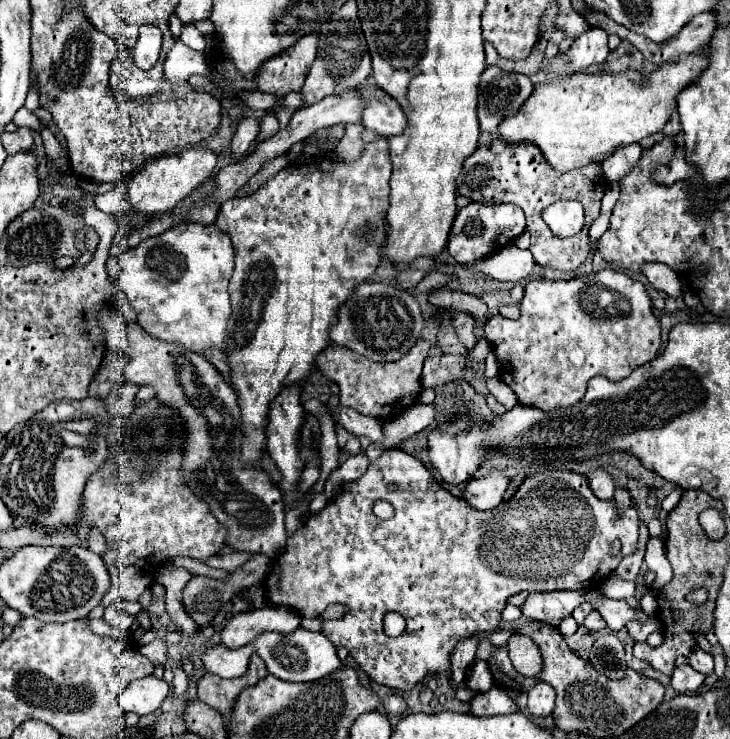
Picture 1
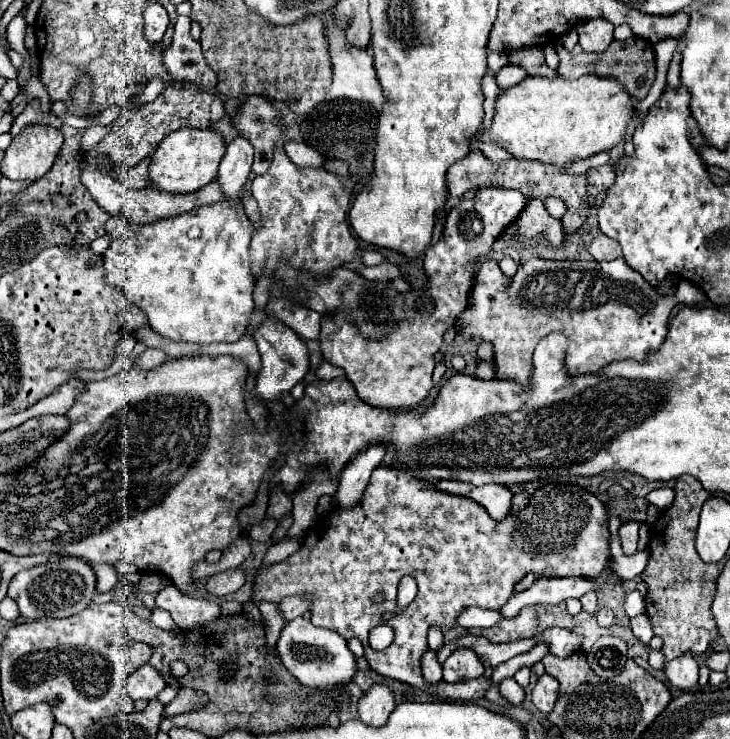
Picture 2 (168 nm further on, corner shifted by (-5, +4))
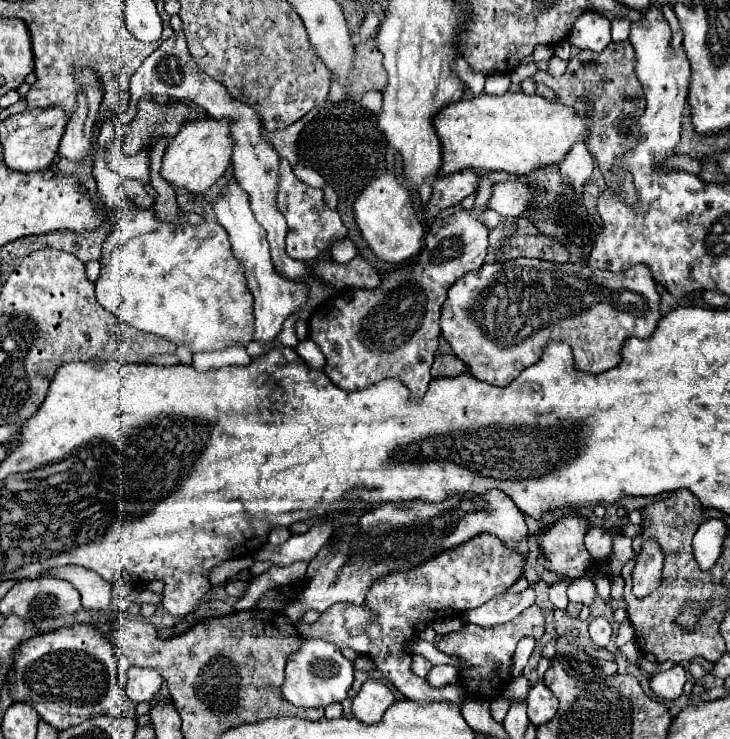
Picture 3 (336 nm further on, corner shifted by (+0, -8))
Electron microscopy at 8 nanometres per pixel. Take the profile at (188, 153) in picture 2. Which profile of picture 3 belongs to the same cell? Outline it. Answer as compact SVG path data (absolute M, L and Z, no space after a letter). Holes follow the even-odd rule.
M212 116L188 120L184 128L168 142L164 162L162 162L162 178L166 178L172 186L184 188L192 194L200 194L208 190L230 166L232 158L232 134L230 120L216 120Z

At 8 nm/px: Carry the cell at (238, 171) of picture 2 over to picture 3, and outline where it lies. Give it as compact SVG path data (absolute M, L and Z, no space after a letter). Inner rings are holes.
M234 180L228 182L226 190L214 200L212 208L218 216L218 222L226 228L226 232L230 236L232 254L240 260L240 266L244 268L244 278L248 282L248 290L254 296L254 318L256 318L254 340L270 344L278 336L278 332L282 330L284 320L288 316L296 314L308 302L310 288L306 282L294 282L294 280L288 280L288 278L276 274L274 264L270 260L270 252L268 252L266 232L256 222L256 218L250 210L248 194Z

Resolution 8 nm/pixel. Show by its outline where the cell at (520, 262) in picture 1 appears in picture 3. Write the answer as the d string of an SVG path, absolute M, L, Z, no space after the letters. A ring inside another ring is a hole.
M342 238L342 240L334 240L328 252L336 262L350 262L356 256L356 248L354 242L350 238Z

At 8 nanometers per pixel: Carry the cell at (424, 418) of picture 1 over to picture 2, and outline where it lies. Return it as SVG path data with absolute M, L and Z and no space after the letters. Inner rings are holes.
M371 444L365 450L361 450L341 472L339 480L339 490L333 496L333 502L339 504L341 508L355 506L369 482L369 476L373 468L383 460L385 456L385 446Z

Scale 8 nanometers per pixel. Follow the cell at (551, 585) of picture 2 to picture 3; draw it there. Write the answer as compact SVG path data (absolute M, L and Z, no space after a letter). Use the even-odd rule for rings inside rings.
M526 588L520 594L504 592L500 596L494 596L492 600L482 604L480 608L464 612L460 618L464 622L470 620L470 624L478 624L478 626L490 628L490 626L504 624L504 622L516 618L520 612L524 612L528 606L532 606L534 600L536 600L536 594L534 594L532 588Z

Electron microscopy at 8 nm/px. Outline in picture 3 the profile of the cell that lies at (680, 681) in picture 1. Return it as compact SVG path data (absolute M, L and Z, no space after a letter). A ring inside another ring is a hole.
M676 664L670 670L658 672L650 678L650 690L662 700L674 700L682 694L682 686L686 682L686 670Z

